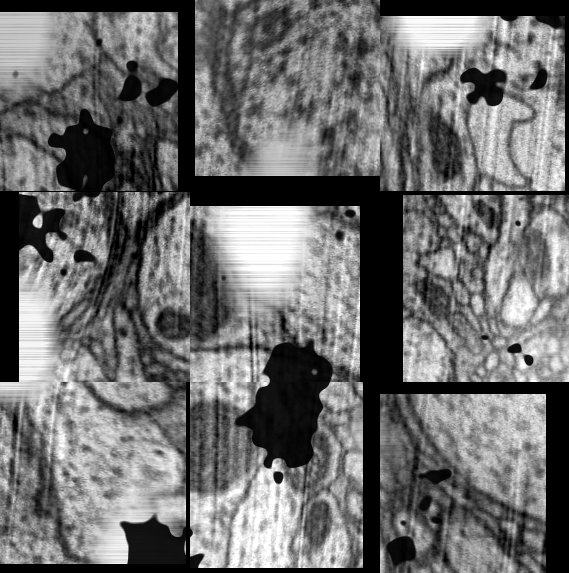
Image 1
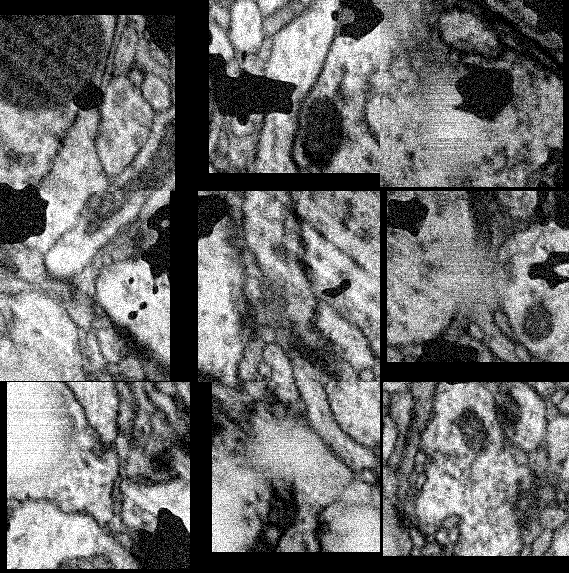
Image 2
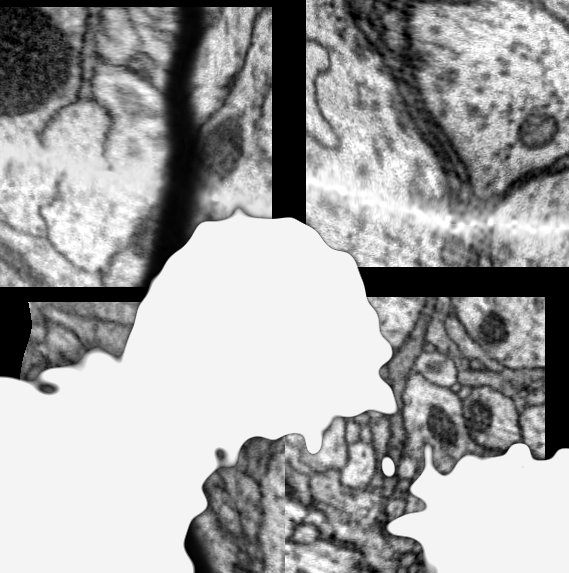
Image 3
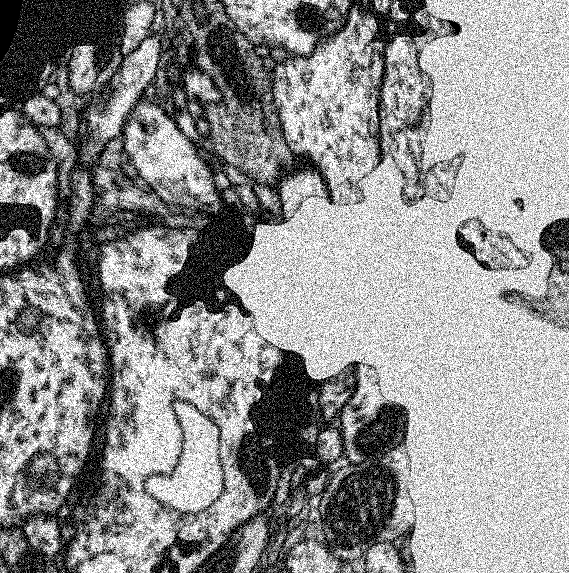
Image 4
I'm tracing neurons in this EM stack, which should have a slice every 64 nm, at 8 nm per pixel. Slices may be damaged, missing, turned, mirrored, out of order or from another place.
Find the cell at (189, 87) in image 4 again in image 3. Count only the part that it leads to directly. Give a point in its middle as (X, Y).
(359, 472)

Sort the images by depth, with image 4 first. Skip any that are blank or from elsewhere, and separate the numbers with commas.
4, 1, 3, 2

